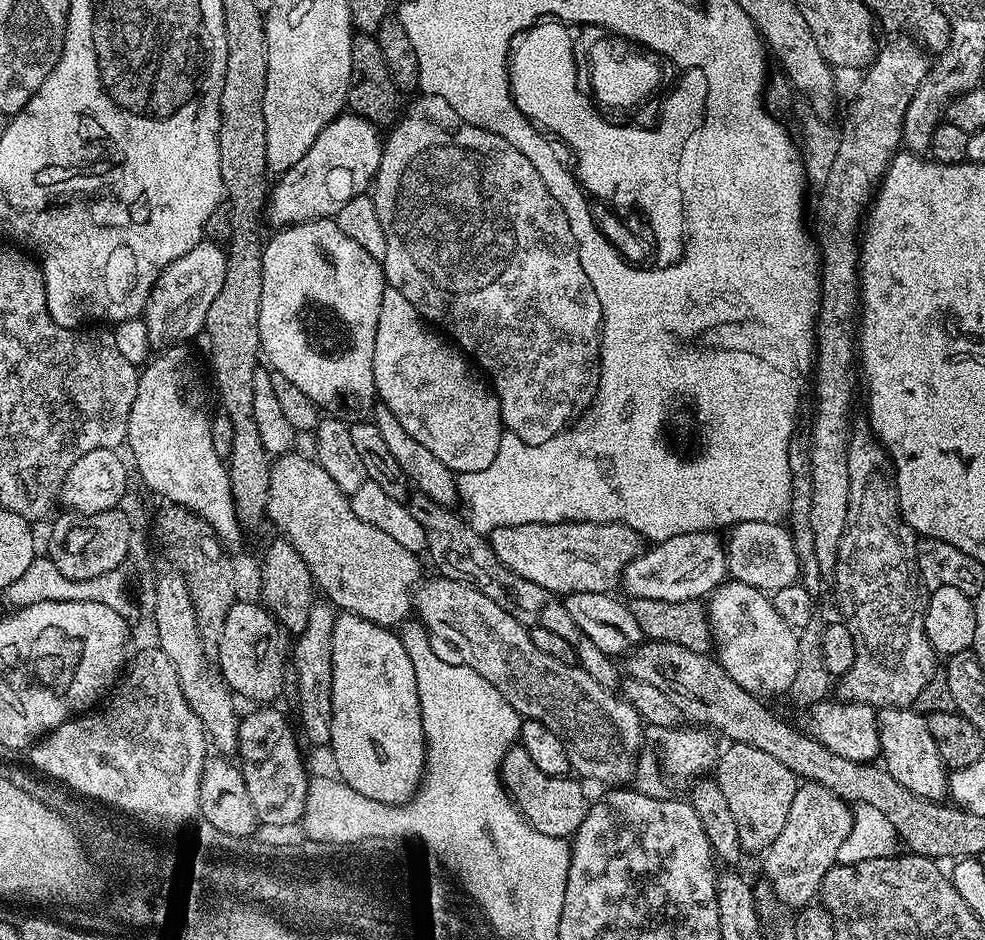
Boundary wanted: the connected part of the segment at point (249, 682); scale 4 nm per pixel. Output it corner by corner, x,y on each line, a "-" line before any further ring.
240,598
230,606
224,623
218,628
220,641
216,644
214,660
228,687
237,697
245,696
248,700
257,700
257,705
264,706
269,702
276,702
284,688
286,648
284,652
285,637
272,613
263,603
255,603
251,604
250,601

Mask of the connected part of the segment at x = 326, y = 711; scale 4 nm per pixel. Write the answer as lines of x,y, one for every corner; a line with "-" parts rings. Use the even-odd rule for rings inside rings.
313,603
306,630
296,637
296,649
291,649
290,662
296,666
296,696
300,699
299,729
312,744
331,745
332,721
332,651
334,650
334,622
338,615
331,603
-
304,730
304,732
303,732

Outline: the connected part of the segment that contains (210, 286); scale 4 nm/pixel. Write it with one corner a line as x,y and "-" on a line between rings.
205,238
186,250
182,258
174,258
174,262
164,268
152,287
142,313
146,330
150,332
150,342
154,346
180,344
203,333
206,313
210,311
210,305
218,295
218,290
222,290
222,282
226,279
227,258
228,253
221,245

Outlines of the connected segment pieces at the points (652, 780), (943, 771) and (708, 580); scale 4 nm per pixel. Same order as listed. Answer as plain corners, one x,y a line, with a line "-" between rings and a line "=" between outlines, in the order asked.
651,726
647,729
646,743
636,757
635,791
650,798
674,800
683,797
695,781
715,769
717,737
704,726
684,727
=
908,706
881,708
876,713
880,756
883,767
906,790
918,794
927,800
943,801
948,796
949,769
944,767
942,754
938,754
938,745
930,735
927,716
=
715,531
687,532
653,543
626,566
622,588
632,598
658,598
658,602
686,602
707,598
728,576
728,553

